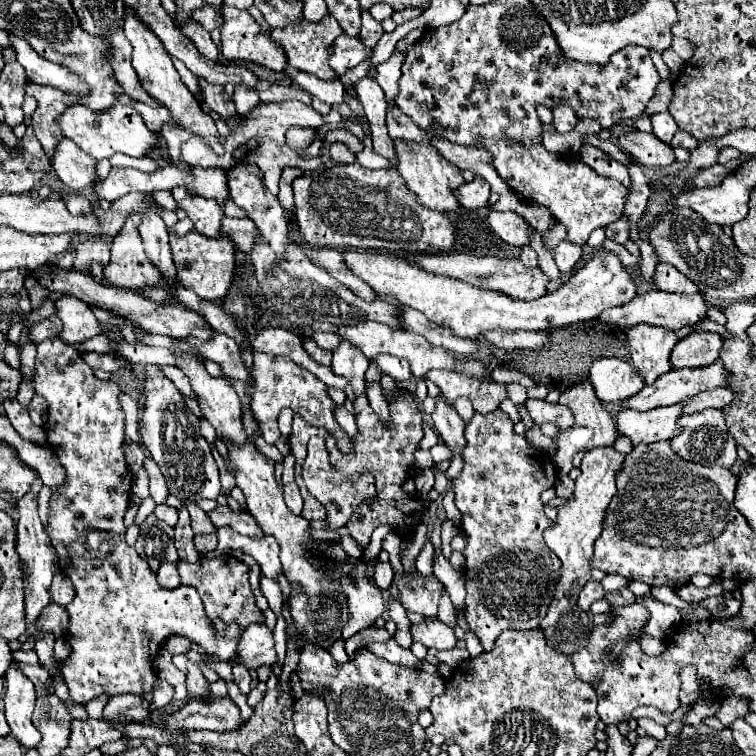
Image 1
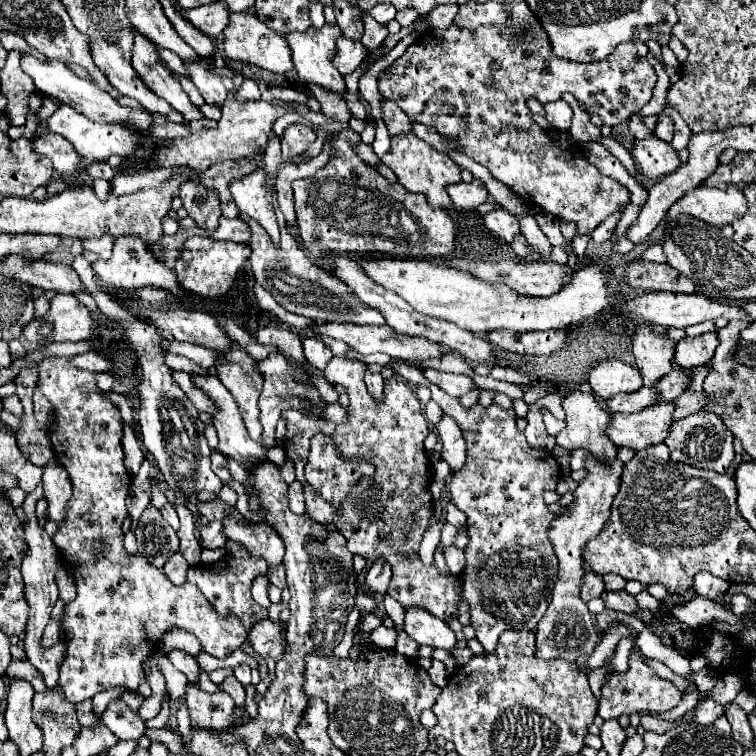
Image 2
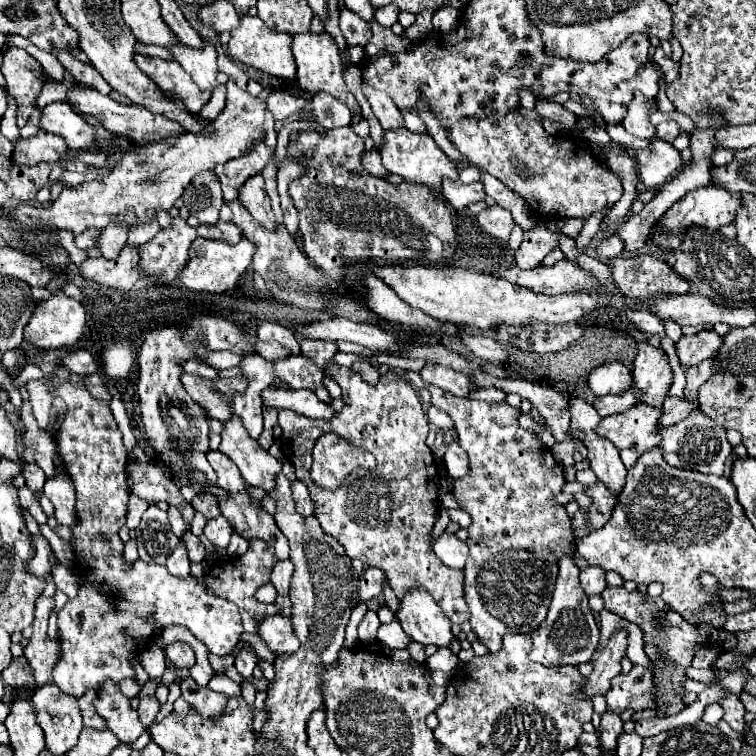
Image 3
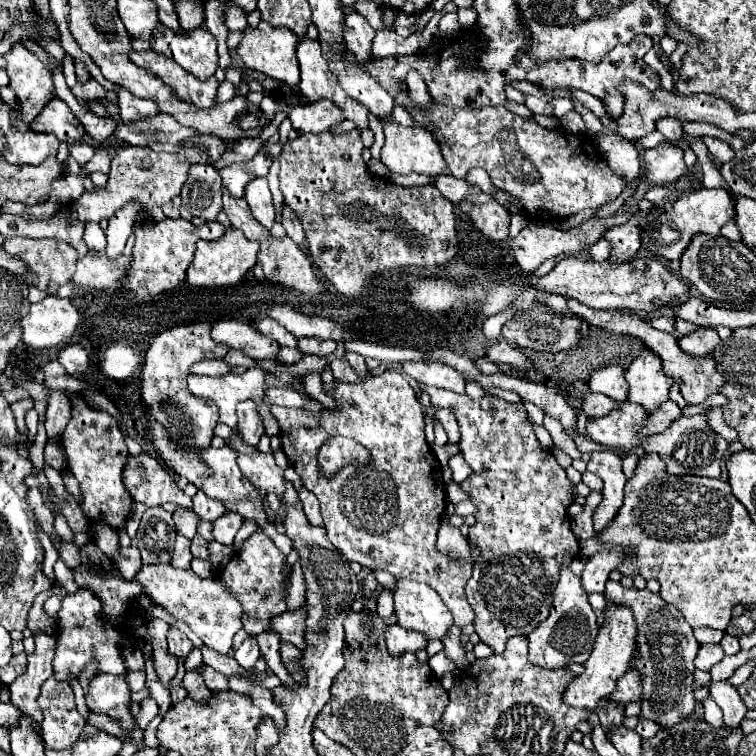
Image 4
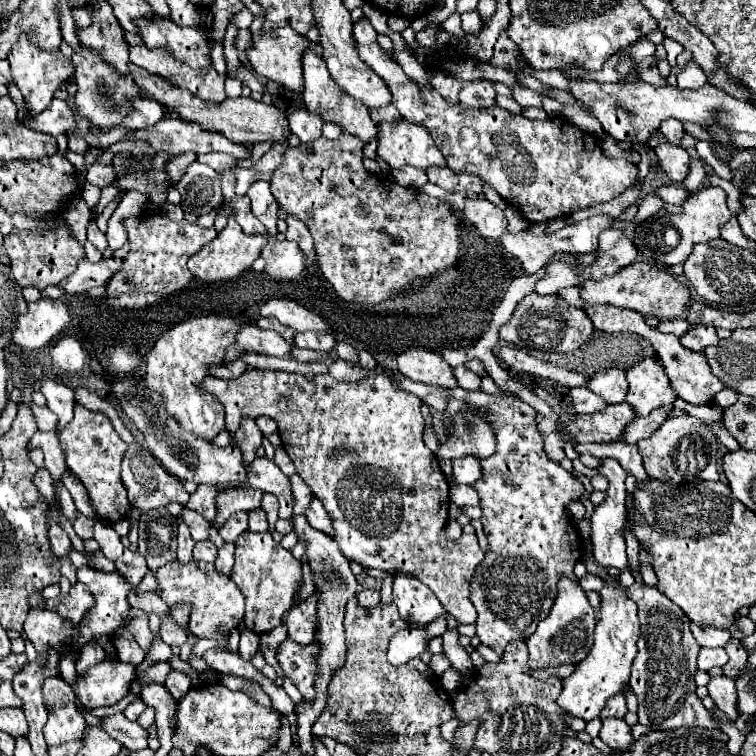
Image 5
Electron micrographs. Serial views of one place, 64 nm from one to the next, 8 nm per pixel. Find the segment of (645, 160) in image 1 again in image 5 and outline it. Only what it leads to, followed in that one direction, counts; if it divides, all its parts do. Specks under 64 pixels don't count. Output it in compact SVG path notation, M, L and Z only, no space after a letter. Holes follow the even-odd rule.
M662 142L660 146L654 148L654 154L658 158L658 168L668 176L672 182L682 182L688 174L688 162L690 156L684 148L674 146L670 142Z

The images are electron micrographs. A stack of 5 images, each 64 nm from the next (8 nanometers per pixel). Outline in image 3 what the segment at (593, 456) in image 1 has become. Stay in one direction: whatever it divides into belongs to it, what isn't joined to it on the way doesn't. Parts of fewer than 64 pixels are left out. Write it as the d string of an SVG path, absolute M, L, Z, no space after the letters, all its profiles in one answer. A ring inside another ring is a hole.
M600 480L586 486L584 494L592 500L592 504L586 510L582 510L588 518L588 528L592 532L592 530L602 528L608 522L612 508L616 504L616 494L612 490L608 490L608 486L604 486L604 482L600 482ZM576 536L570 544L570 550L566 550L558 562L560 572L558 572L558 578L554 584L554 594L552 594L548 616L530 634L534 640L532 650L530 650L530 660L540 662L544 666L556 666L556 664L574 664L576 666L576 664L588 662L598 646L600 630L598 630L596 620L588 608L588 598L582 592L582 586L578 582L580 568L576 566L574 556L576 556Z

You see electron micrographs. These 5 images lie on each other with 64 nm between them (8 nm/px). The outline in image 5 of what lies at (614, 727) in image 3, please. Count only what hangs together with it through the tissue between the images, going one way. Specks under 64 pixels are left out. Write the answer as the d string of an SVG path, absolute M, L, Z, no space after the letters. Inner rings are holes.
M620 692L620 694L616 694L616 696L612 696L608 702L606 702L606 706L604 706L604 710L602 710L602 718L624 718L624 714L628 712L628 708L626 708L626 702L624 702L624 694Z

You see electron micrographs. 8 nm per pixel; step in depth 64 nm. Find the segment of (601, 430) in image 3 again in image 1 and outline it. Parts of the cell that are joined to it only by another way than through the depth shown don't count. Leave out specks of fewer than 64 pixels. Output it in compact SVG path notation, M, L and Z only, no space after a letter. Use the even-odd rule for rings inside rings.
M672 404L664 408L652 408L646 412L640 410L622 410L618 414L618 432L628 436L632 444L648 444L660 440L672 440L680 432L678 418L682 416L684 404Z

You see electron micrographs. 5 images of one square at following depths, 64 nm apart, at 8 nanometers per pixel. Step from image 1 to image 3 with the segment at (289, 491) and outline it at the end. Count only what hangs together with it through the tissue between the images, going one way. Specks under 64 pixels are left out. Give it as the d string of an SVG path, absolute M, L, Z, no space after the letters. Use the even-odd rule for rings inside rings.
M300 480L292 482L292 500L294 500L296 512L300 516L312 516L314 514L312 502L310 502L310 494L308 494L308 488L304 486L304 482L300 482Z

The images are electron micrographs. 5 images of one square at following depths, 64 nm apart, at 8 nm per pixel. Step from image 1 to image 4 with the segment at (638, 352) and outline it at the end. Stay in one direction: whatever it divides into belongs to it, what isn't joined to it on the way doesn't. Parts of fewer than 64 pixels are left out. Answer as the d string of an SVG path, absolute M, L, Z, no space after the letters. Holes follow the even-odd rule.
M648 348L634 358L626 372L626 380L630 384L628 400L642 404L648 412L654 412L662 402L668 400L672 378L664 374L662 358Z

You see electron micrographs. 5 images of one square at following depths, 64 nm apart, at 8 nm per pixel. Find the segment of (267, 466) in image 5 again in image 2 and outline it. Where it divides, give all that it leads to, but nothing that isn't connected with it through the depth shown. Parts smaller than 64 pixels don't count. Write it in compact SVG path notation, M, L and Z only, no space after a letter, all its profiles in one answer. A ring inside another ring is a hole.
M192 374L192 382L216 406L216 410L210 416L212 416L214 428L218 430L218 438L220 438L218 450L232 456L240 464L244 462L244 458L266 458L266 452L262 450L262 446L248 436L238 404L232 392L220 382L220 378Z

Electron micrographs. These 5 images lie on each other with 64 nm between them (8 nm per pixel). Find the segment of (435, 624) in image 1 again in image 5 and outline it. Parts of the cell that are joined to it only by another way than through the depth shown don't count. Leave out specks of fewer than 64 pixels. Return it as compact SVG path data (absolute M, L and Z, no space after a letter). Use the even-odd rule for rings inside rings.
M406 574L394 576L394 604L400 612L400 618L408 624L414 624L414 626L428 626L436 618L446 618L446 614L448 614L446 608L442 606L442 602L436 598L436 594L426 584L422 584L416 578L408 578Z

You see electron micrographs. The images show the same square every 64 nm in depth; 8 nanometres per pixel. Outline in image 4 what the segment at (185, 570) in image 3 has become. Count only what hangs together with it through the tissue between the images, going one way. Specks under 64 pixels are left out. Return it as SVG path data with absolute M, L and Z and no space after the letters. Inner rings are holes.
M176 536L176 544L174 544L174 554L170 560L170 566L176 570L190 570L190 540L184 536Z

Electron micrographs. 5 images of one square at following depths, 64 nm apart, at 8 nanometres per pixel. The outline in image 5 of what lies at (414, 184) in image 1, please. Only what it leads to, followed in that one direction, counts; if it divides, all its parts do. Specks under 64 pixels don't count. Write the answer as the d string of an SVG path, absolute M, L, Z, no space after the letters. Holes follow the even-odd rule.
M408 120L400 124L380 122L382 136L378 138L378 156L392 168L400 170L404 166L414 166L418 170L428 170L430 166L444 168L444 156L432 142L432 136L422 126Z

